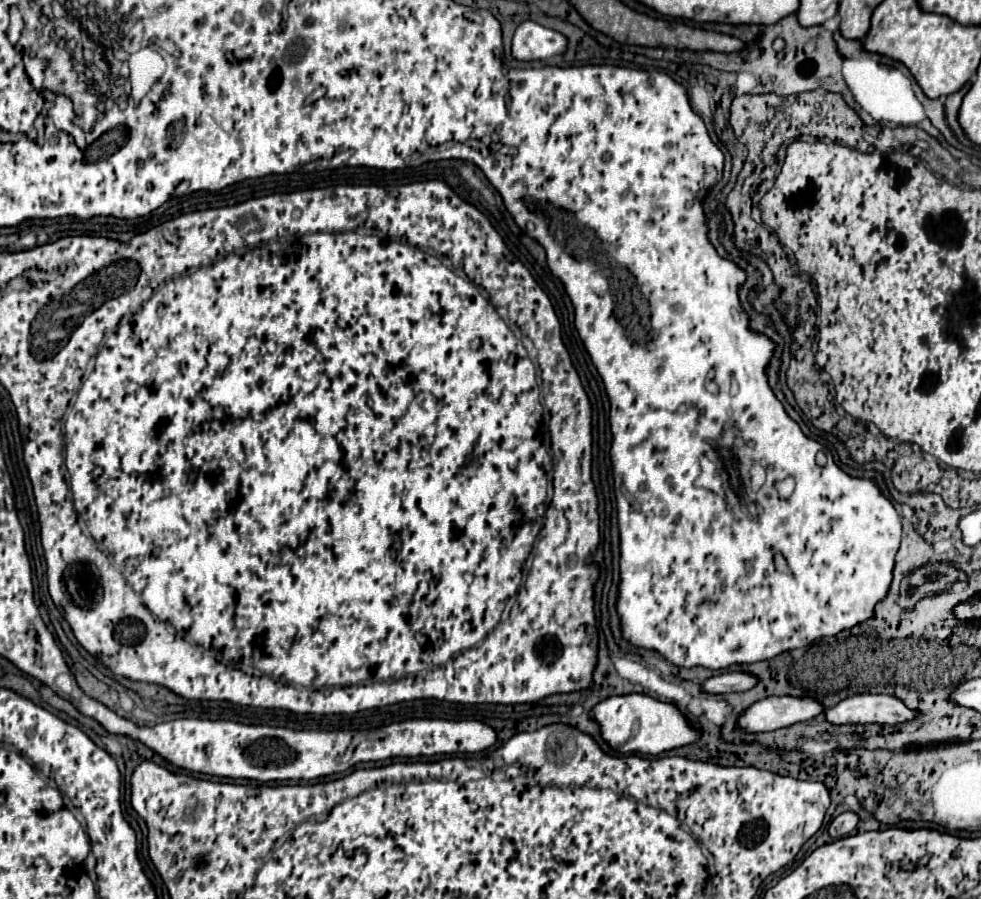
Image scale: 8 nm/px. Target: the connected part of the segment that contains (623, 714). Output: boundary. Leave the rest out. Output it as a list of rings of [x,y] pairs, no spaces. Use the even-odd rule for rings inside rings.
[[[644,693],[616,695],[600,701],[594,707],[594,719],[600,723],[602,737],[608,745],[620,753],[642,753],[642,755],[660,755],[682,745],[696,743],[702,737],[702,731],[690,721],[686,713],[674,703],[658,701]]]

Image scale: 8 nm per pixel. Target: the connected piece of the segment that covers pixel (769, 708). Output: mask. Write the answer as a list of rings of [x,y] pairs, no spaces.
[[[790,695],[768,697],[748,707],[740,715],[738,727],[744,729],[746,733],[774,731],[800,721],[810,721],[820,713],[824,713],[824,705],[816,703],[816,699],[790,697]]]

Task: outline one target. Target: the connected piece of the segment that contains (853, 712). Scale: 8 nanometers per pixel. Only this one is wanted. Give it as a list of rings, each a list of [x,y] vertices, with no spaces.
[[[862,693],[852,695],[840,701],[836,707],[826,711],[826,719],[834,725],[846,723],[906,723],[908,719],[916,719],[920,711],[912,711],[904,707],[902,699],[892,695],[876,695],[876,693]]]

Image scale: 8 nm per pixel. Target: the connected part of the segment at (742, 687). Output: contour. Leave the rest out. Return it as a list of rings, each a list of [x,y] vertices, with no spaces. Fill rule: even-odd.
[[[732,671],[732,673],[722,673],[716,677],[710,677],[708,681],[702,683],[702,689],[706,693],[730,693],[730,691],[748,691],[756,685],[756,675],[748,675],[744,671]]]

